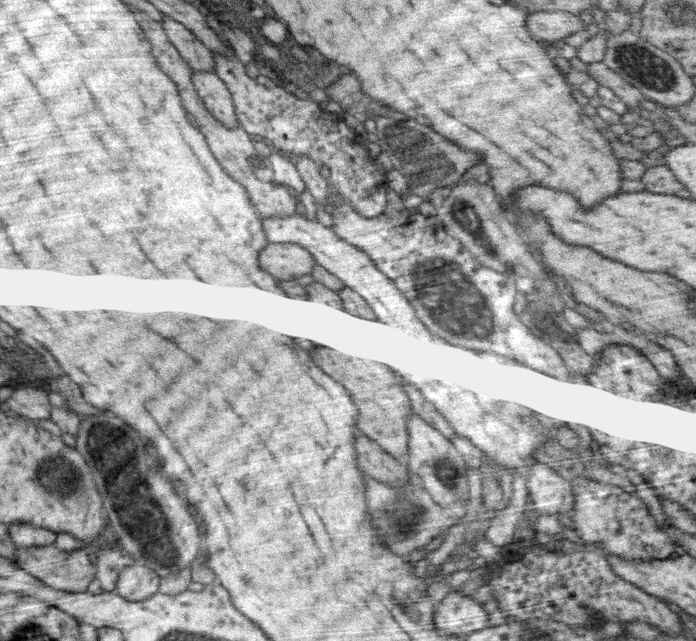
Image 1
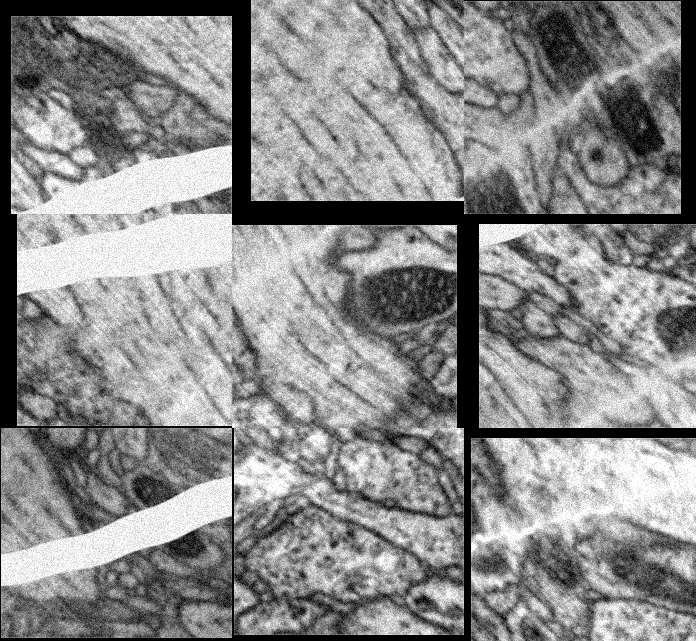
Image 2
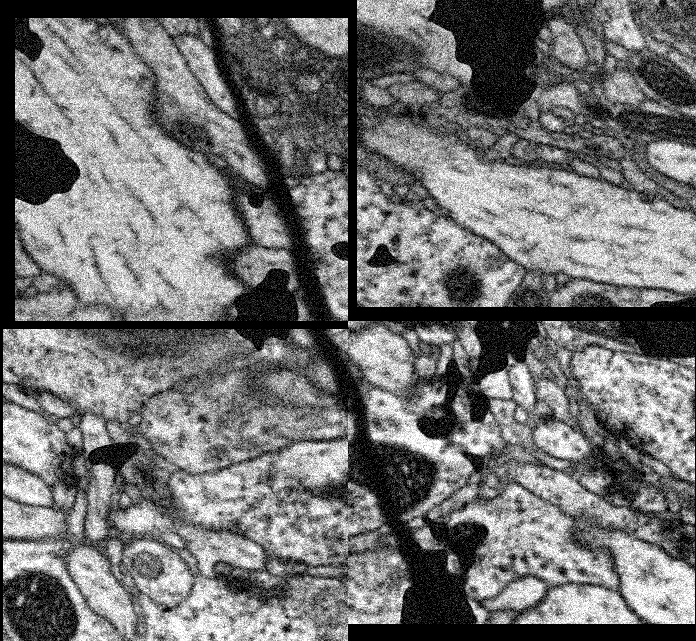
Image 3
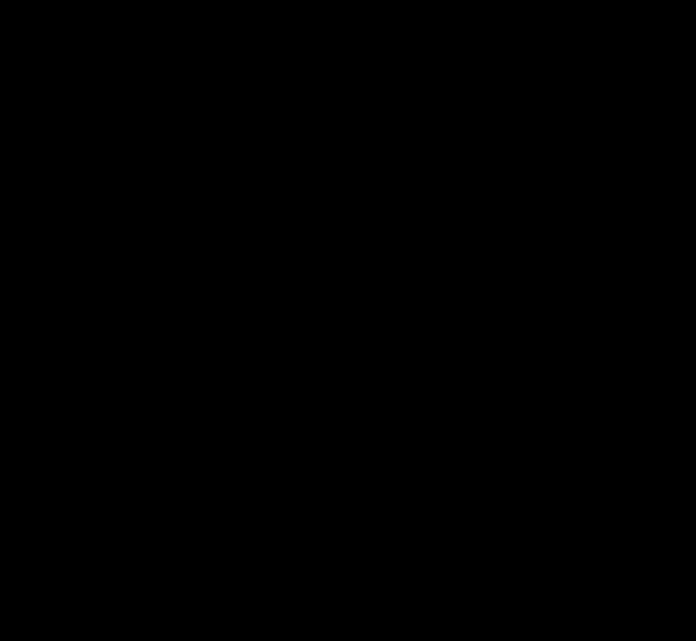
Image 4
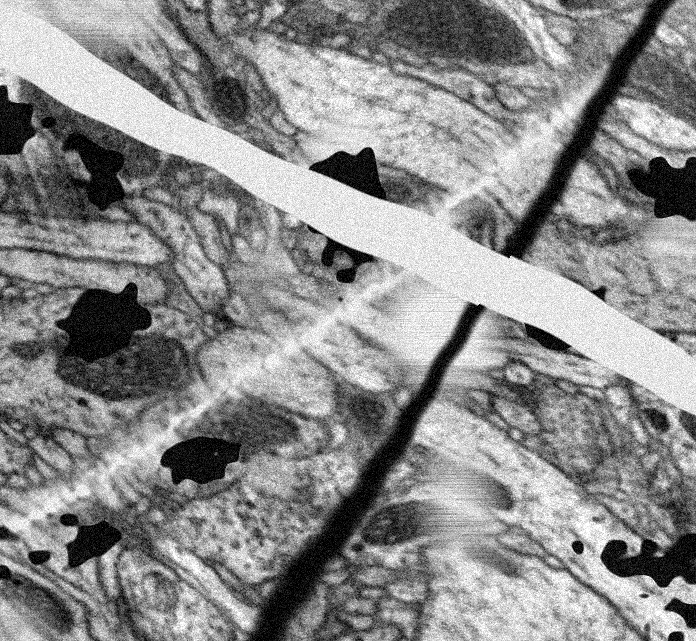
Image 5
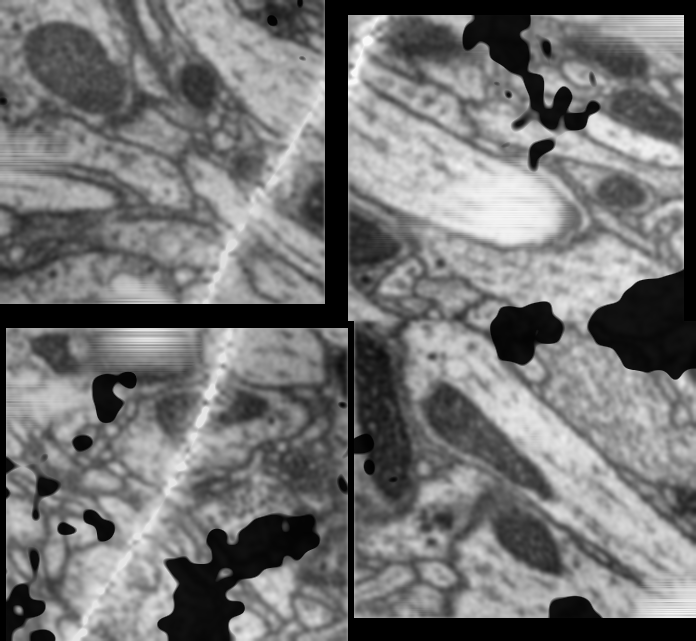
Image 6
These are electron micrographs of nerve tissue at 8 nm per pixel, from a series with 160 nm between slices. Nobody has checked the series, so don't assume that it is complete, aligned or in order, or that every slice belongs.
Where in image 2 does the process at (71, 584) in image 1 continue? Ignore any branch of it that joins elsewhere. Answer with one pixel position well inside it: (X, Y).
(469, 121)

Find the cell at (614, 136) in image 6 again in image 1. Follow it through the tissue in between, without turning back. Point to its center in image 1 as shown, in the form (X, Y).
(695, 167)

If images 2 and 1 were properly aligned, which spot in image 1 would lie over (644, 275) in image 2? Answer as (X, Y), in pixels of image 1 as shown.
(402, 215)

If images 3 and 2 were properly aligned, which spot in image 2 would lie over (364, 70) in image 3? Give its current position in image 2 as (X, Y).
(135, 76)

